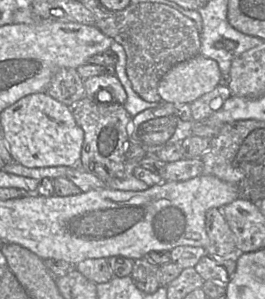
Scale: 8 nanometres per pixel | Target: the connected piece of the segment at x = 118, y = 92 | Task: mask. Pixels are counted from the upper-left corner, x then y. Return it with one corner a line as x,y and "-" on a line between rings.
115,75
93,76
83,80
85,96
102,104
118,103
124,105
127,94

